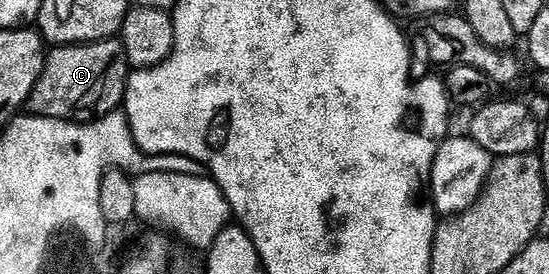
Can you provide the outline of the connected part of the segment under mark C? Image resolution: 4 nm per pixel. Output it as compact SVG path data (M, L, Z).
M120 39L94 40L91 44L66 44L52 49L45 57L45 69L41 72L39 82L33 87L27 101L30 113L39 116L50 116L53 120L73 120L80 112L93 112L105 100L105 95L113 88L113 83L126 75L127 61L125 48Z

